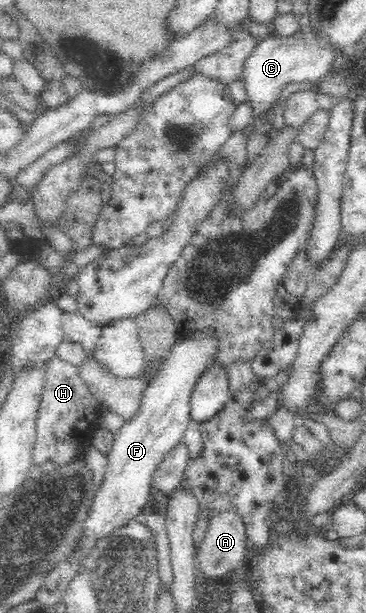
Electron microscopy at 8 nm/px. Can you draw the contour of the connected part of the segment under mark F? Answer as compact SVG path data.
M207 336L177 341L173 345L157 377L147 383L139 413L126 421L114 434L113 445L106 455L107 465L101 477L101 484L91 496L91 505L81 521L80 532L77 533L74 543L69 545L68 556L65 559L68 563L75 563L77 568L83 569L84 562L93 554L99 541L124 528L148 503L150 479L155 468L172 447L183 441L190 420L188 397L197 376L205 369L206 357L214 348L213 342L204 338Z

